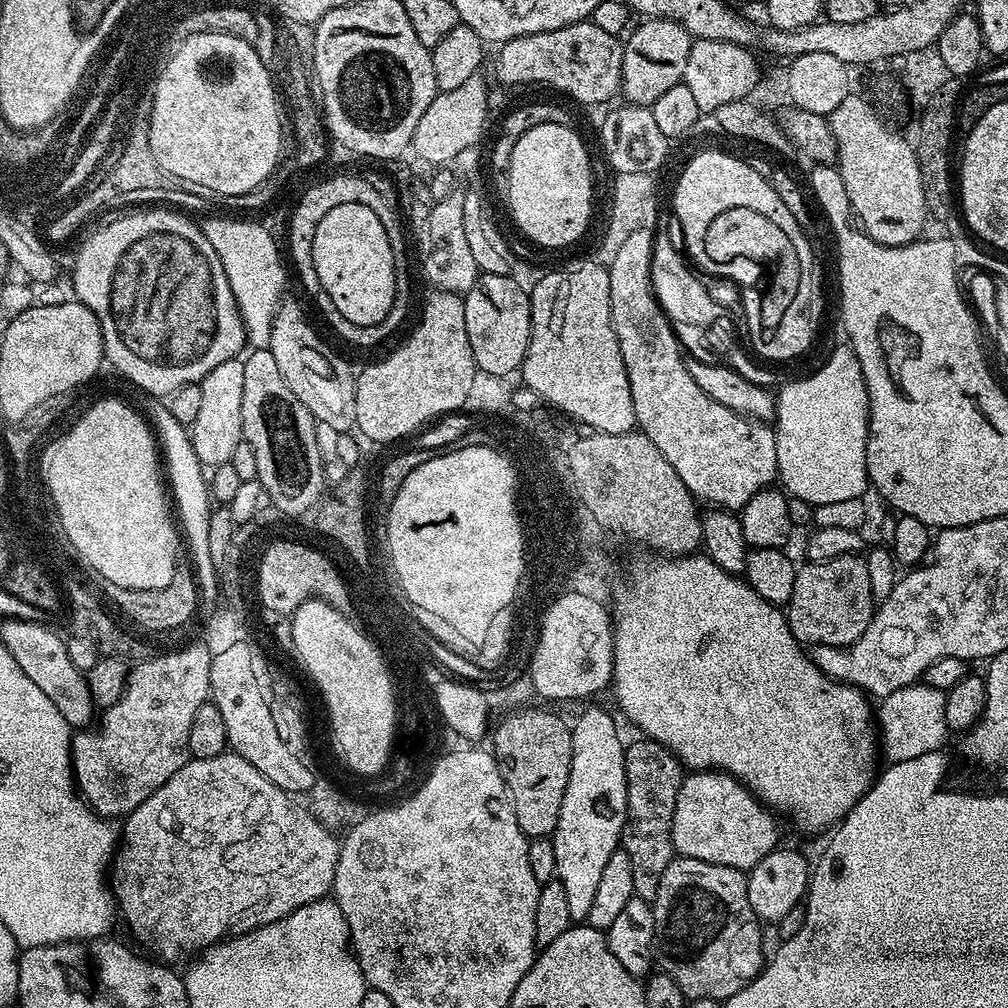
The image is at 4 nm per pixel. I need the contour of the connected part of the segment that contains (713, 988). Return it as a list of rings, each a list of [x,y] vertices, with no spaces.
[[[676,856],[666,866],[662,879],[658,881],[658,894],[651,900],[654,914],[655,947],[664,957],[659,957],[659,967],[682,990],[685,1001],[698,998],[728,1000],[742,990],[766,963],[764,936],[760,933],[762,921],[756,917],[748,897],[748,877],[734,866],[718,866],[718,862],[702,862],[702,858]]]

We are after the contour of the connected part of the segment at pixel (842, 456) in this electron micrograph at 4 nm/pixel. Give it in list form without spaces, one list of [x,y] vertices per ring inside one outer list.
[[[843,347],[844,348],[834,349],[832,357],[830,357],[829,360],[813,374],[813,376],[808,376],[805,380],[796,380],[793,384],[786,385],[781,392],[777,391],[775,393],[776,418],[774,421],[774,431],[776,433],[776,449],[778,450],[778,466],[776,467],[776,475],[779,483],[786,489],[789,497],[804,500],[813,506],[829,504],[830,502],[846,502],[850,498],[858,500],[865,495],[863,492],[866,490],[869,491],[870,488],[868,472],[866,471],[866,442],[868,441],[868,391],[866,390],[866,382],[862,378],[862,370],[860,369],[858,358],[852,353],[851,347]]]

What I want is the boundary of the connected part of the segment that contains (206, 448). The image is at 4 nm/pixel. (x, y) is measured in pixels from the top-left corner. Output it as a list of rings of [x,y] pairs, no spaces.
[[[237,358],[221,362],[206,374],[199,386],[202,390],[202,402],[198,405],[198,418],[190,425],[190,435],[194,454],[198,454],[200,463],[205,466],[227,464],[234,454],[244,431],[242,430],[242,370],[243,359]]]

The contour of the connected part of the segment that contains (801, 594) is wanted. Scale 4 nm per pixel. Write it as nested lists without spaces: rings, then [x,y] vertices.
[[[859,555],[839,556],[821,564],[804,562],[797,567],[794,594],[786,605],[788,629],[802,646],[848,647],[864,633],[872,620],[874,601],[870,574]]]

